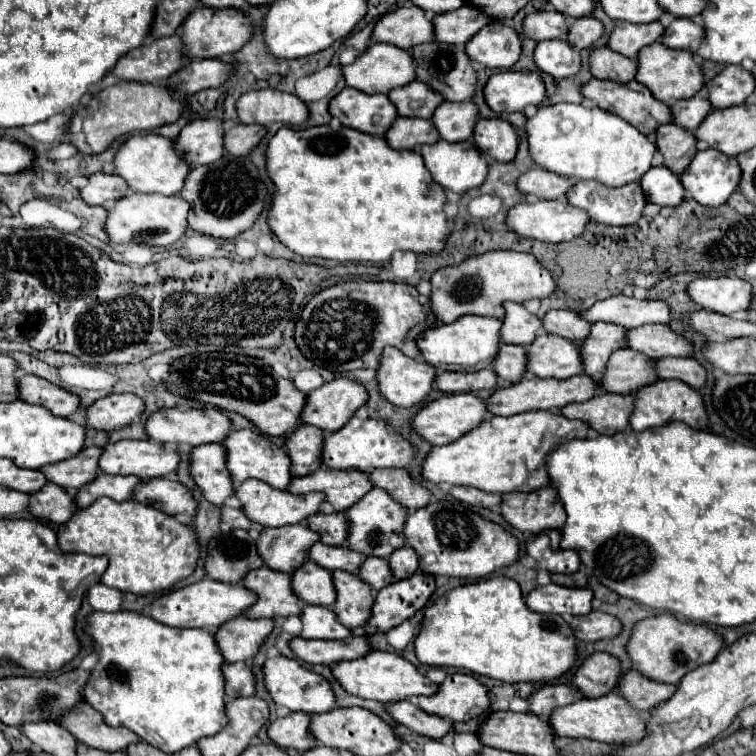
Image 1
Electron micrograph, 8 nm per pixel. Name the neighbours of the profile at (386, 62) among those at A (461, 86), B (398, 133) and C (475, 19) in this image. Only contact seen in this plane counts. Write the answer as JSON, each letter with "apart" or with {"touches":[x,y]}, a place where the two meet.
{"A":{"touches":[415,64]},"B":"apart","C":"apart"}

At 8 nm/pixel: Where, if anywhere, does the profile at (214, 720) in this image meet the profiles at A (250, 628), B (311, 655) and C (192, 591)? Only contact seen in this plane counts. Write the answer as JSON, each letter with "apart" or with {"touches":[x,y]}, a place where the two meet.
{"A":{"touches":[217,647]},"B":"apart","C":{"touches":[178,627]}}

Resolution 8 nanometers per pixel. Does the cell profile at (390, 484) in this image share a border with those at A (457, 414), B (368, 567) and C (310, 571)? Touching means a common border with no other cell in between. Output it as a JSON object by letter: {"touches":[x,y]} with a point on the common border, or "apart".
{"A":"apart","B":"apart","C":"apart"}

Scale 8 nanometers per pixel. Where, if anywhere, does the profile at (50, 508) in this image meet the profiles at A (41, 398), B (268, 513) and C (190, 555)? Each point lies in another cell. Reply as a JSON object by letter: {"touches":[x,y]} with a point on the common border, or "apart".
{"A":"apart","B":"apart","C":{"touches":[70,516]}}

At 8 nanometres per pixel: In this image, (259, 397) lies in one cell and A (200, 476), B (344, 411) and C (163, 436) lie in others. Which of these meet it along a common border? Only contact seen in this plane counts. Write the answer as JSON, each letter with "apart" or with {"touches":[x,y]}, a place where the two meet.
{"A":"apart","B":{"touches":[301,409]},"C":{"touches":[214,407]}}

